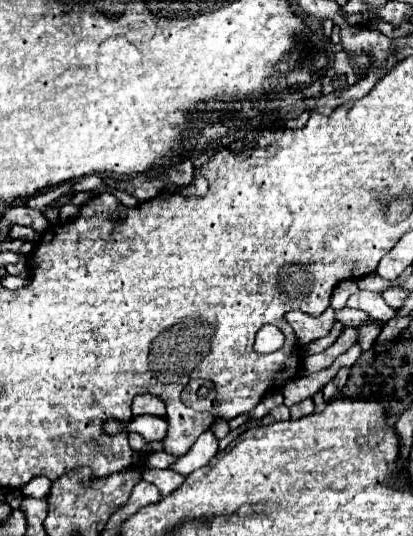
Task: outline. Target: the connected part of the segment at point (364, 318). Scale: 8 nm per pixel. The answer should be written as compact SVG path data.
M341 308L337 310L337 320L345 326L361 326L365 322L371 322L371 316L367 316L365 312L359 312L355 308Z

